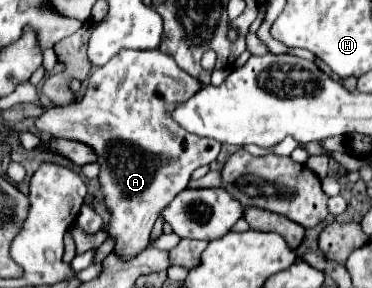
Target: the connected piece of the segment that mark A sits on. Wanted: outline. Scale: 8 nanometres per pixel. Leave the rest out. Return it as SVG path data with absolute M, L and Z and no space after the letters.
M121 49L109 63L105 63L103 67L97 67L91 73L87 91L81 101L73 101L61 107L57 105L35 121L37 129L43 133L87 143L95 151L97 163L101 167L99 185L103 191L103 203L111 215L109 223L103 225L103 231L107 233L107 237L115 239L113 253L121 261L131 261L133 257L137 257L141 251L147 249L149 235L159 211L167 207L167 203L171 203L171 199L189 185L191 173L197 167L213 163L219 155L221 145L215 143L215 139L193 135L185 131L179 123L175 123L171 117L173 109L179 103L185 103L187 99L191 99L201 87L203 85L199 79L187 75L175 63L175 59L171 59L171 55L165 55L159 49L151 49L151 51Z

